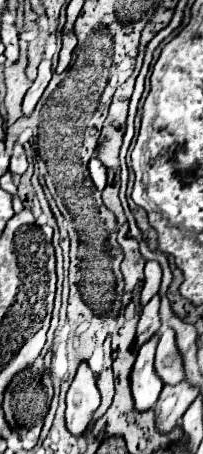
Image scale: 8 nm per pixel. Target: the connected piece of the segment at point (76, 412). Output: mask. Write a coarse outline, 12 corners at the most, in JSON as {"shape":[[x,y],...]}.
{"shape":[[86,362],[66,398],[66,428],[84,436],[100,406],[100,392]]}

